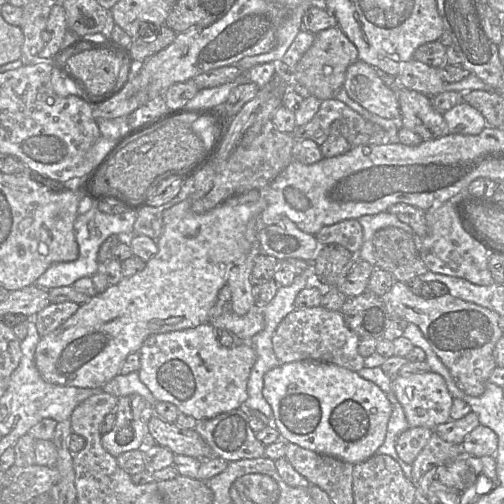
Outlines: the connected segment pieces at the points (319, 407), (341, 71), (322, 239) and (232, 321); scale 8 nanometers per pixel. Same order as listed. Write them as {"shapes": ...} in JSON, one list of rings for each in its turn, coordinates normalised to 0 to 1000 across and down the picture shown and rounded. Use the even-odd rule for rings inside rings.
{"shapes":[[[[597,714],[556,720],[524,744],[522,786],[542,813],[542,843],[567,877],[708,921],[748,899],[760,881],[778,819],[768,782],[708,738],[659,720]]],[[[671,52],[639,60],[625,67],[621,87],[581,137],[575,177],[583,177],[603,194],[613,190],[613,185],[635,200],[661,196],[681,173],[688,135],[710,119],[708,95]]],[[[708,435],[645,448],[623,468],[633,488],[675,486],[702,506],[710,504],[720,482],[720,456]]],[[[508,603],[490,623],[480,627],[456,615],[419,631],[415,641],[429,653],[452,655],[478,675],[496,679],[498,671],[526,645],[522,609]]]]}

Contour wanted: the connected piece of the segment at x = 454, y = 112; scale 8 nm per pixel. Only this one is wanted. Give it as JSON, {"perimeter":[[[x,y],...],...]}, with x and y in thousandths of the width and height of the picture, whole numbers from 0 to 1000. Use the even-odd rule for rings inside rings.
{"perimeter":[[[921,200],[879,226],[885,264],[948,268],[966,250],[956,226]]]}

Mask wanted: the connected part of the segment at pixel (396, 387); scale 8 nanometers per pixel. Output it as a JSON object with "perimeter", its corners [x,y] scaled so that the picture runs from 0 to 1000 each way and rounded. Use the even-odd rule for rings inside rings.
{"perimeter":[[[847,736],[788,744],[778,750],[776,766],[813,847],[837,845],[859,853],[871,841],[895,833],[893,813],[901,790],[887,770],[883,752],[869,740]]]}

